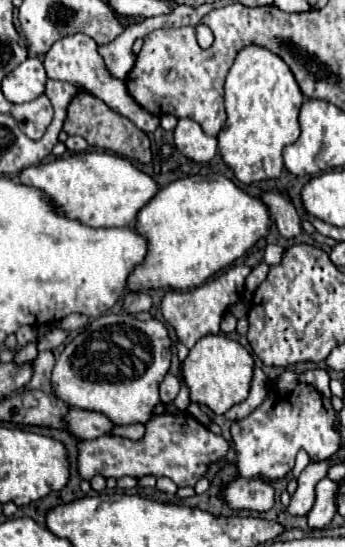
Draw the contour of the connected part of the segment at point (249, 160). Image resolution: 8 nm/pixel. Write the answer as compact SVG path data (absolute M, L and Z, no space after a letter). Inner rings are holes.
M249 44L239 50L225 80L227 122L217 140L223 160L235 170L235 176L241 182L249 184L277 178L281 174L281 150L283 146L293 144L301 134L297 120L301 104L303 92L291 68L275 52L257 44Z

